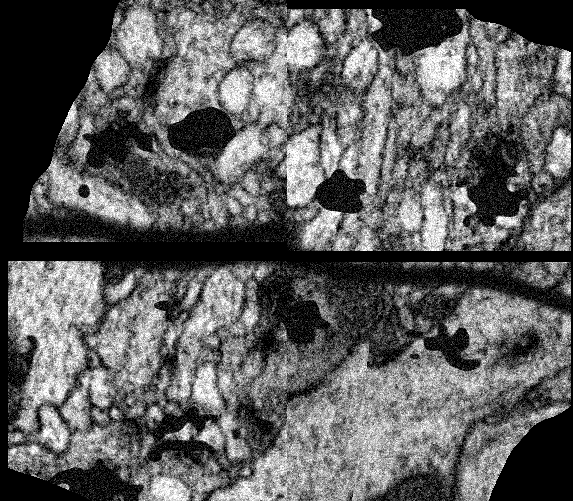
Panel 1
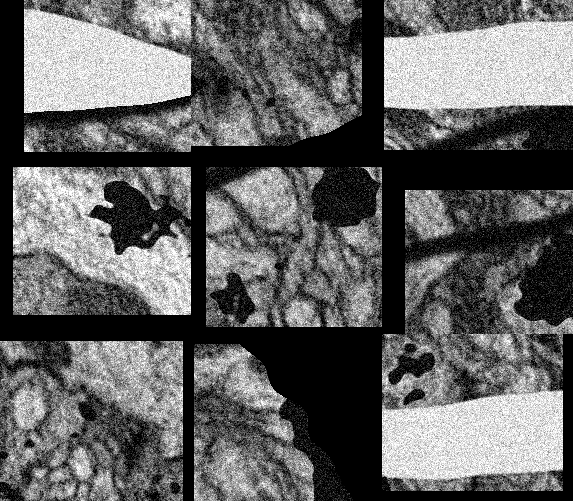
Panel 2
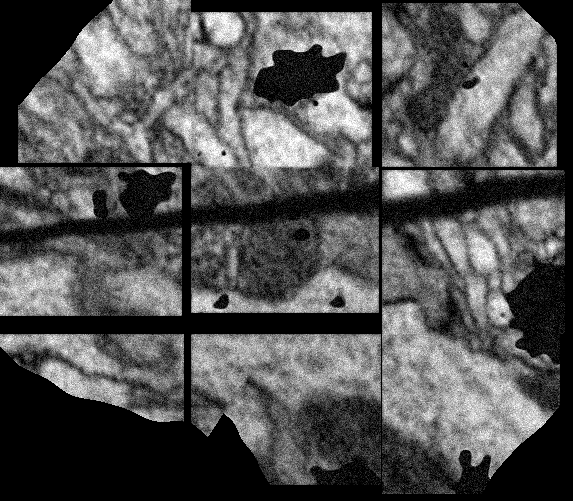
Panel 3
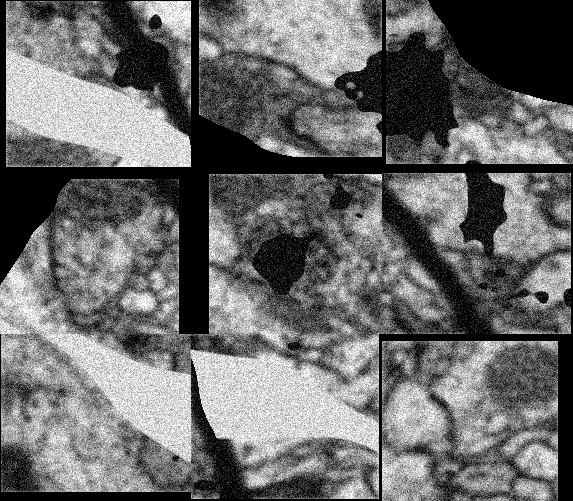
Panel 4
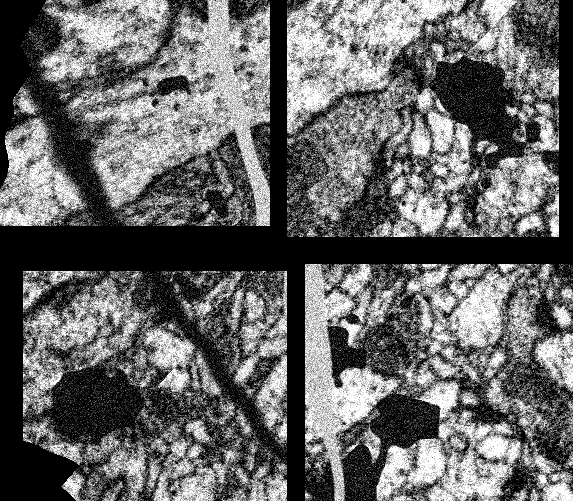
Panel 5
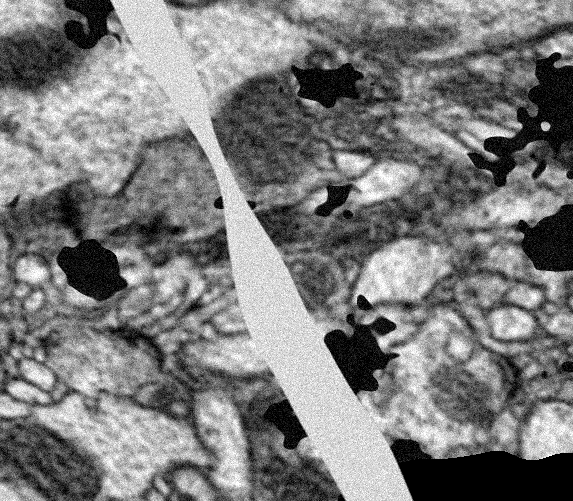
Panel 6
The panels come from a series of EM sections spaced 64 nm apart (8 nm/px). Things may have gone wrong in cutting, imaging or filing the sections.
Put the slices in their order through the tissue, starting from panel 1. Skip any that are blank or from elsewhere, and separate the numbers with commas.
1, 5, 3, 2, 6, 4

